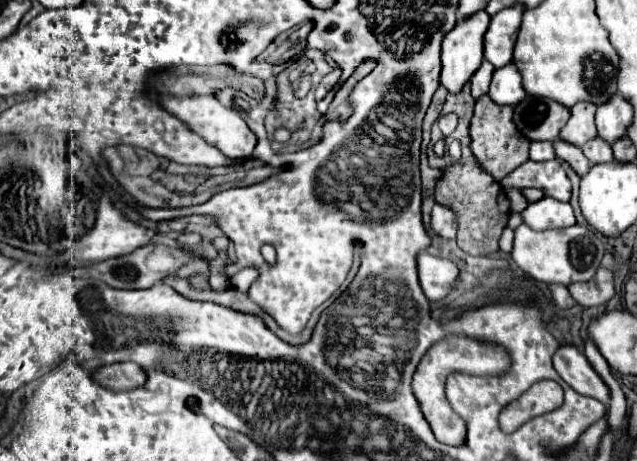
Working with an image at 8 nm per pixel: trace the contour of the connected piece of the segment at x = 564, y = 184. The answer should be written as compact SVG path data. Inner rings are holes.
M558 159L550 161L528 161L520 165L514 173L506 177L506 183L502 183L504 189L508 187L536 187L542 189L544 195L554 197L558 201L570 201L572 195L572 183Z

